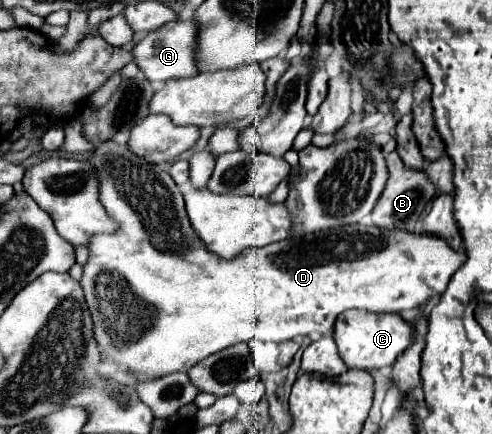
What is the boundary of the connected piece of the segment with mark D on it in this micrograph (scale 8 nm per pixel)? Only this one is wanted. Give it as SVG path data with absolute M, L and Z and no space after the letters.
M113 139L103 141L101 145L97 145L89 163L93 165L95 175L99 179L101 203L103 203L107 215L117 223L117 231L115 233L93 235L89 239L89 247L87 247L89 249L89 259L83 265L81 287L85 291L85 299L87 299L89 311L93 315L95 335L97 335L99 347L103 349L103 355L113 359L119 365L125 365L139 379L157 379L161 375L169 375L169 373L177 373L177 371L189 371L189 367L193 367L201 359L209 357L209 355L213 355L213 353L217 353L225 347L231 347L235 343L241 343L241 341L257 339L257 341L283 343L283 341L289 341L297 335L311 335L311 333L329 335L329 331L333 331L333 319L337 319L337 315L341 311L347 311L347 309L393 311L393 313L411 311L413 307L425 305L433 295L441 295L445 291L447 283L449 283L451 273L455 273L459 269L459 265L465 261L465 253L453 251L447 243L441 243L441 239L429 239L429 235L417 235L417 231L415 233L409 233L409 231L381 231L373 225L351 225L351 227L323 231L323 233L315 233L315 235L303 235L301 243L299 243L299 239L285 239L285 241L271 243L269 247L243 251L235 259L225 261L225 259L209 253L205 249L205 245L201 243L201 239L195 235L193 227L189 225L183 195L181 195L177 183L159 165L137 157L135 153L129 151L129 147L125 143L115 143Z

